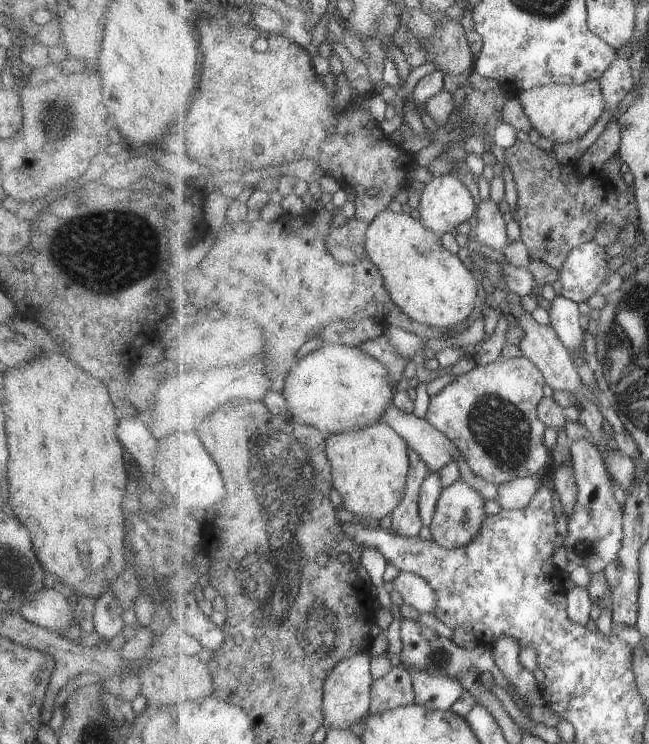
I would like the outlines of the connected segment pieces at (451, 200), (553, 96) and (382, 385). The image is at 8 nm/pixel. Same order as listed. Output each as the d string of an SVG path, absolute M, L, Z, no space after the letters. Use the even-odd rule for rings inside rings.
M453 174L431 179L420 194L418 214L422 224L441 237L476 214L469 188Z
M589 80L585 84L547 84L527 91L519 96L533 127L554 144L583 138L597 122L606 108L600 80Z
M324 344L318 350L303 355L301 360L297 360L297 364L289 370L284 384L279 388L285 396L287 410L293 421L316 427L330 434L361 430L361 428L377 424L383 419L383 412L389 406L389 402L394 402L396 391L396 388L389 384L387 366L379 362L377 358L373 358L371 354L349 344Z

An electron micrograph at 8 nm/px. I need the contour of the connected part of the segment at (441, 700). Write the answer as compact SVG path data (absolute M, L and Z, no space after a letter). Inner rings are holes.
M411 672L416 702L429 710L451 711L451 706L461 698L463 686L457 678L433 676Z

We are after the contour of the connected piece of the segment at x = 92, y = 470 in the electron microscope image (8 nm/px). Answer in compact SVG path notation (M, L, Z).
M51 352L43 357L37 356L30 363L24 363L17 367L5 367L2 376L2 397L4 412L4 429L6 436L6 447L8 450L8 461L6 464L7 496L8 504L13 516L27 529L30 536L35 558L43 570L53 574L60 585L69 586L73 595L91 596L97 598L109 590L110 582L117 578L125 568L124 558L124 532L123 512L121 511L121 500L127 495L125 483L128 482L123 466L123 447L115 436L116 424L119 418L115 412L115 406L111 402L106 386L93 375L84 371L80 366L62 353L62 356Z

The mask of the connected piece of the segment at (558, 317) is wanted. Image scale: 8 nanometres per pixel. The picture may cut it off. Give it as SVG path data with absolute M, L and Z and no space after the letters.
M561 294L550 303L553 304L553 308L547 310L550 315L550 325L561 336L561 341L571 356L580 354L585 358L587 364L587 355L583 346L585 330L581 328L581 322L579 322L581 320L579 304L562 297Z

